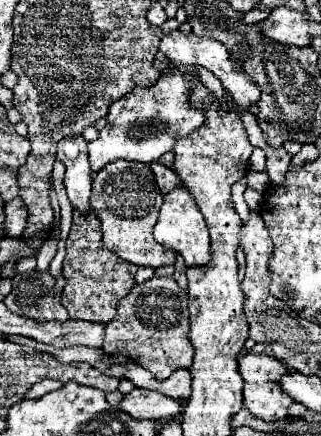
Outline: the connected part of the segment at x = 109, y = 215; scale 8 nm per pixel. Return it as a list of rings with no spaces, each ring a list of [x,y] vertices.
[[[116,160],[112,164],[106,164],[94,176],[90,208],[102,224],[104,246],[110,248],[120,258],[124,258],[126,262],[146,268],[160,268],[174,264],[176,252],[158,244],[152,236],[152,228],[158,220],[160,206],[162,206],[162,192],[158,190],[158,184],[148,164]]]

